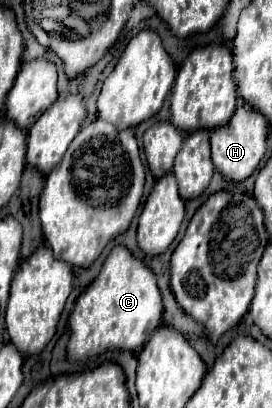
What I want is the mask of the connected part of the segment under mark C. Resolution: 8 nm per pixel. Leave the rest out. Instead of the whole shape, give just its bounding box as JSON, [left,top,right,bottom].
[69,245,163,361]

